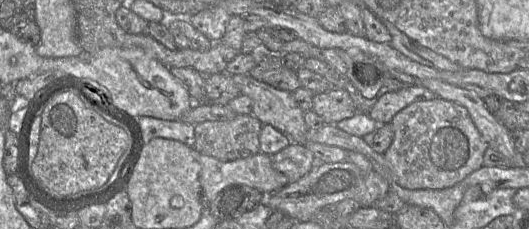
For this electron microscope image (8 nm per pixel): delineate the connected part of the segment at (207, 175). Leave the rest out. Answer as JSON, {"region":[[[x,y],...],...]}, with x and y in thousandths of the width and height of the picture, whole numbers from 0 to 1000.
{"region":[[[490,664],[488,672],[433,707],[420,707],[403,686],[378,677],[380,747],[376,790],[382,825],[388,904],[427,817],[444,803],[465,808],[510,856],[544,803],[539,764],[520,742],[512,712],[512,681]]]}

